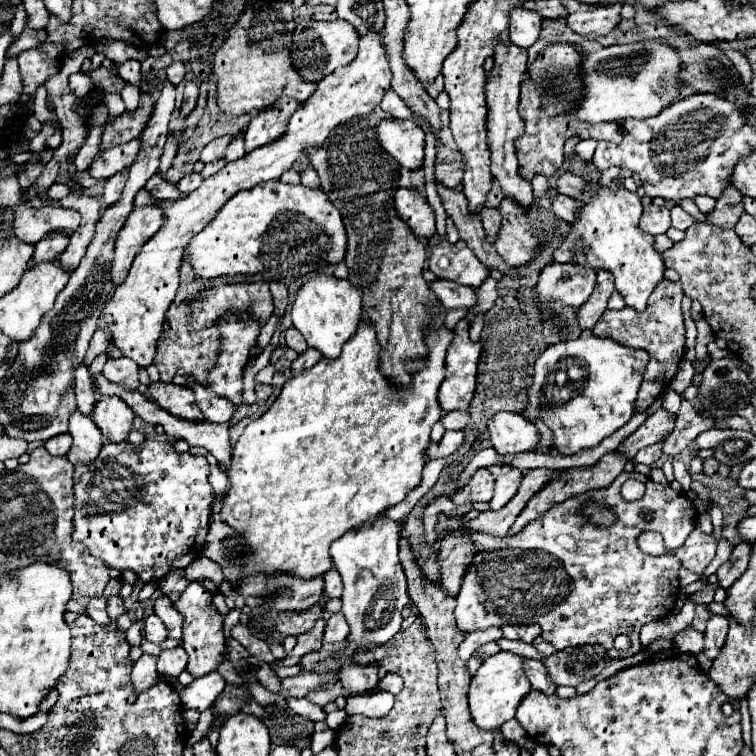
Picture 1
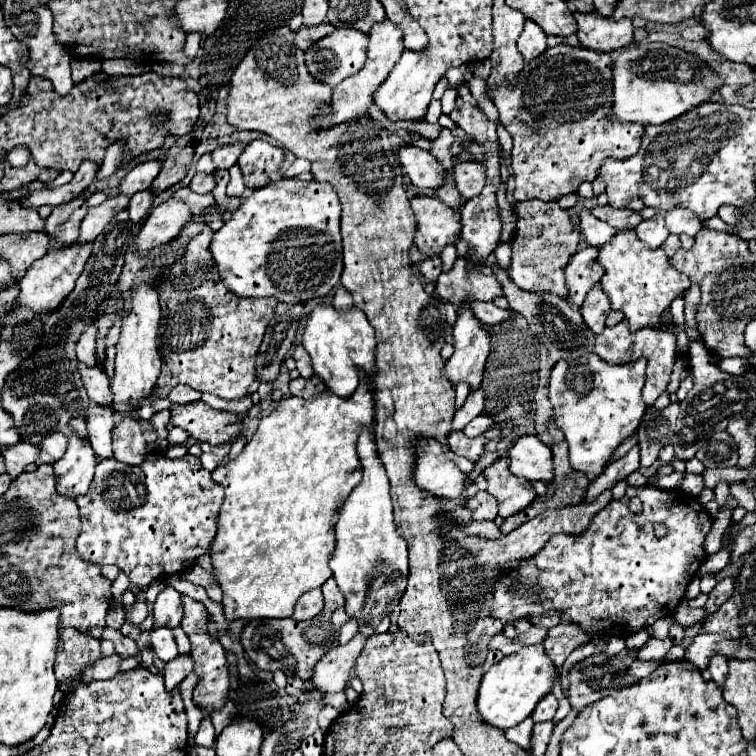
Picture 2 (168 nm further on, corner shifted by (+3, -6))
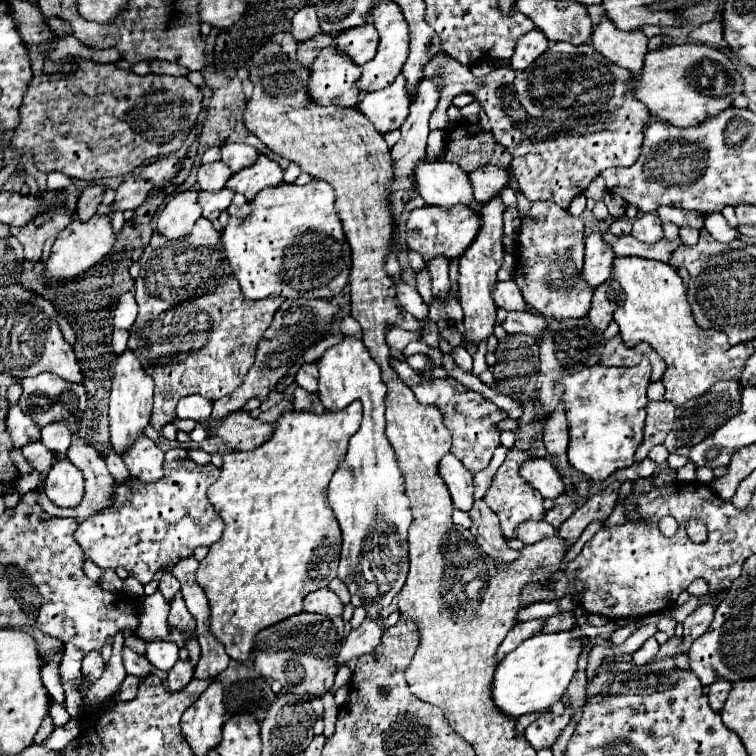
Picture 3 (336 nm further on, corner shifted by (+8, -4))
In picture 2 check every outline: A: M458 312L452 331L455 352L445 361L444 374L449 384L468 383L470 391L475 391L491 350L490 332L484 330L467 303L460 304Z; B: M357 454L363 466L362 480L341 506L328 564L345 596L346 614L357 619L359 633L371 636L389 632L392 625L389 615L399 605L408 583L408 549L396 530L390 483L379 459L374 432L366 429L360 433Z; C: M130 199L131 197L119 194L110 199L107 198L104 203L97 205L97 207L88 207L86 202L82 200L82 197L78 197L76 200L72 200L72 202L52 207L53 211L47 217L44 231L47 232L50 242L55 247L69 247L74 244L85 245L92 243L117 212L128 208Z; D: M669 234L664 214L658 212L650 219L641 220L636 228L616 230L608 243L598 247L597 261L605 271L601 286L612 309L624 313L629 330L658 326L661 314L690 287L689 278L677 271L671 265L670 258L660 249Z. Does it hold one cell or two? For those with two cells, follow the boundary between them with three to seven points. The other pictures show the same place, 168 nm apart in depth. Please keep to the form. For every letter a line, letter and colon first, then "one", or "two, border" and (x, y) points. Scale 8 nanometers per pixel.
A: one
B: one
C: two, border (88, 207), (85, 215), (79, 222), (76, 243)
D: two, border (636, 228), (636, 236), (648, 248), (659, 248)

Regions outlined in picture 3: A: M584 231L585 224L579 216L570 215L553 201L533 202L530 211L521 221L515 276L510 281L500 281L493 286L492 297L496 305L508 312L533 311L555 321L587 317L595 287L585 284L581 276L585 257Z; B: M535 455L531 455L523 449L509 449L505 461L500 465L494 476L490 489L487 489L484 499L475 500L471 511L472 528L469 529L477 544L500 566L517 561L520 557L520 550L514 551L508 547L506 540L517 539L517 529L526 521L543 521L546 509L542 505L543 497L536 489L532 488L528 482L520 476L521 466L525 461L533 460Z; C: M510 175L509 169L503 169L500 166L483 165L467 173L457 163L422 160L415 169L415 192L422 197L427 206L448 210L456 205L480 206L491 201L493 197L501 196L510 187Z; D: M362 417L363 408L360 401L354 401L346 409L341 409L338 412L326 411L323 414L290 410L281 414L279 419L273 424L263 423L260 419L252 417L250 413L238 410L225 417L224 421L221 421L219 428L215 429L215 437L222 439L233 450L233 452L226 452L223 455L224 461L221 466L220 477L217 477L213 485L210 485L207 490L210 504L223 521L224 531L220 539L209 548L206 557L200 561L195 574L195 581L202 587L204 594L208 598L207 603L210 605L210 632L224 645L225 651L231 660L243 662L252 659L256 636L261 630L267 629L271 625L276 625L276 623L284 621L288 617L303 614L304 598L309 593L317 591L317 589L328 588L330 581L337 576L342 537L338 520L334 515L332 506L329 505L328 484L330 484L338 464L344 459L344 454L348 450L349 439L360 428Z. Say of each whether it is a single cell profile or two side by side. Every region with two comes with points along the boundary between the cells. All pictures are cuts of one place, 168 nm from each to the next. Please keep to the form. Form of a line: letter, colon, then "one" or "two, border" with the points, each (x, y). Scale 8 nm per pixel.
A: two, border (513, 279), (522, 295), (530, 310)
B: two, border (482, 500), (498, 520), (501, 531), (507, 539)
C: two, border (469, 173), (468, 180), (471, 183), (476, 204)
D: two, border (273, 424), (274, 428), (271, 435), (263, 443), (251, 450), (233, 451)

